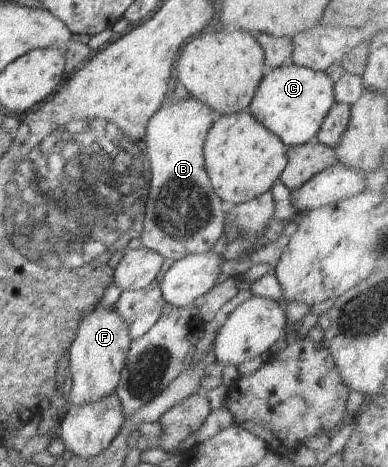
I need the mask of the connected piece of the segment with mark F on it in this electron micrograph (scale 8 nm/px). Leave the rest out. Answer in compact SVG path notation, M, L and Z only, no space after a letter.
M100 303L94 305L94 309L88 311L76 327L76 337L69 349L69 382L65 393L72 406L80 407L84 403L94 403L98 399L110 397L120 383L132 339L116 307L104 307Z

